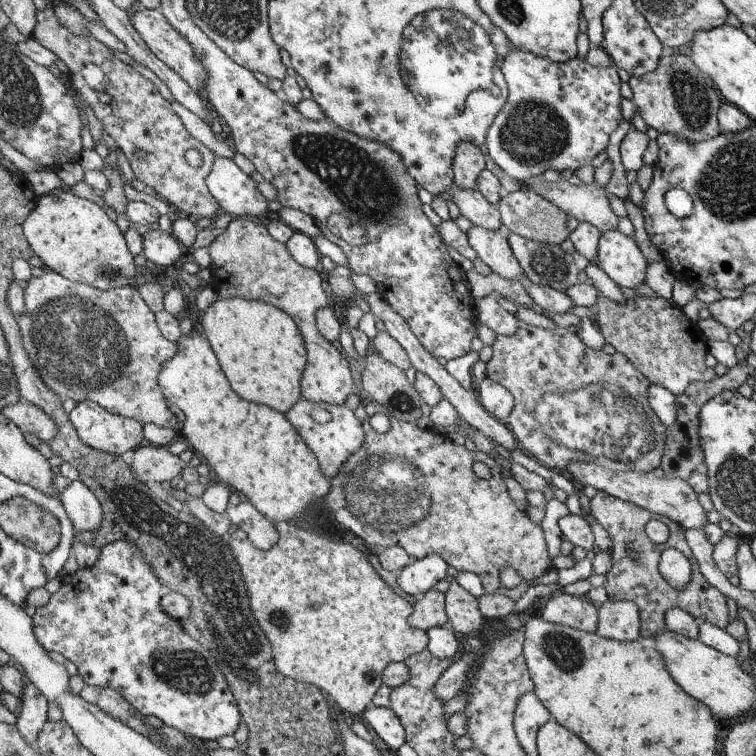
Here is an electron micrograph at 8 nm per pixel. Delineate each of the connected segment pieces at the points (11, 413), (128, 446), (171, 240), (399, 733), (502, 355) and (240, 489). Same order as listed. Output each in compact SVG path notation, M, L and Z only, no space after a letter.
M20 400L17 404L4 406L1 411L2 416L6 416L8 421L16 424L25 436L32 434L39 440L48 443L54 436L59 434L59 428L56 422L41 412L38 406L28 403L26 400Z
M80 402L70 412L69 420L75 427L80 441L95 450L106 452L106 454L116 454L121 456L124 452L140 447L140 442L145 440L142 436L142 426L140 422L128 417L112 414L111 411L104 410L96 402Z
M158 229L146 232L142 242L143 253L148 261L161 268L170 267L170 264L174 264L182 256L181 244L178 244L178 240L164 230Z
M372 705L363 713L362 722L374 730L378 737L388 745L389 750L398 751L405 744L404 728L389 707Z
M521 321L518 322L518 330L516 330L516 334L513 336L497 335L492 345L492 350L492 358L486 362L488 379L504 386L514 398L514 408L512 408L512 412L510 412L508 419L504 420L504 423L516 438L516 443L521 450L539 461L542 466L548 468L548 470L562 473L566 471L568 464L572 464L572 462L594 462L598 463L599 466L605 466L608 470L614 470L614 472L628 472L630 470L651 472L661 466L667 438L667 428L656 417L656 414L654 414L649 406L648 388L650 388L651 384L644 377L644 374L641 374L632 365L632 362L629 362L628 358L624 357L624 354L615 353L611 356L610 354L606 354L604 350L592 350L592 348L588 348L580 340L575 329L566 329L560 326L556 326L556 328L541 328L522 323Z
M194 328L188 336L183 335L179 342L180 352L164 365L159 384L169 405L177 406L186 417L178 430L180 438L186 440L189 448L209 466L214 479L230 486L262 516L276 525L282 525L283 522L293 524L292 520L304 514L311 502L326 496L330 490L330 480L323 474L319 460L287 416L268 406L242 400L234 392L206 335Z

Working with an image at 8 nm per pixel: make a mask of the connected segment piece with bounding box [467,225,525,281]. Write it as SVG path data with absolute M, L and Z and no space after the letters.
M472 226L468 230L468 243L484 264L506 280L520 281L525 275L510 249L504 230L486 230Z

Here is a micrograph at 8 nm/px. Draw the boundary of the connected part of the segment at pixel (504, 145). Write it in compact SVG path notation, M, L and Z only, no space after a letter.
M514 49L508 52L508 56L504 58L504 63L501 67L502 74L508 83L508 98L506 98L505 106L496 114L496 120L492 122L490 129L486 136L486 150L489 156L494 160L496 165L508 175L508 178L518 180L519 182L526 182L528 178L536 178L544 174L547 170L554 170L562 173L565 170L575 172L581 167L590 165L590 162L602 151L606 150L609 144L612 132L620 126L620 122L624 120L621 112L621 80L618 75L618 69L612 64L608 67L591 66L588 62L580 60L580 58L572 58L564 63L551 62L546 58L541 58L524 50Z

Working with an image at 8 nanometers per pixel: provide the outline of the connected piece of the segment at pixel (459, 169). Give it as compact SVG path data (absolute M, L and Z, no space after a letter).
M460 142L454 156L454 185L464 190L476 189L478 176L486 169L485 159L479 147Z

